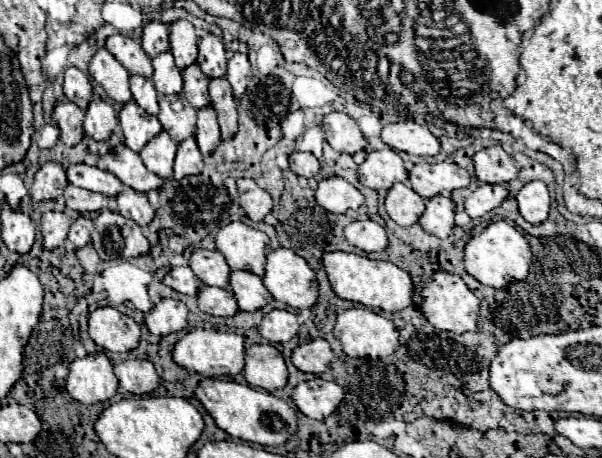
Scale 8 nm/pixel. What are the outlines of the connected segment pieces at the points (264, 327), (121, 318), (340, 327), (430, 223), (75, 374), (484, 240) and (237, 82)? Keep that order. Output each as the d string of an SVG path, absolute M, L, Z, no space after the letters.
M272 310L264 316L262 324L260 324L260 334L268 340L268 342L288 342L298 334L298 320L296 314L286 312L286 310Z
M110 306L94 310L88 318L88 326L90 338L110 352L130 352L138 348L140 326Z
M352 308L352 310L342 312L336 320L334 336L342 342L344 352L350 358L366 358L366 356L368 358L388 358L400 348L398 330L396 330L394 322L384 316L378 316L366 308Z
M438 194L430 200L426 200L426 212L424 218L420 218L420 226L438 238L448 238L454 230L454 202L450 196Z
M100 352L82 360L74 360L70 364L66 390L74 400L86 406L110 400L118 390L118 378L110 358Z
M502 220L502 222L492 222L490 226L486 226L482 234L478 234L466 244L464 262L466 262L468 274L474 276L478 282L492 286L492 288L506 288L508 284L516 280L528 278L530 268L534 264L534 256L524 234L518 232L512 224Z
M240 52L232 54L232 58L228 60L228 74L226 74L226 78L228 78L228 82L232 84L236 102L238 102L240 96L244 94L250 76L252 76L252 70L250 70L248 56L246 56L246 54L240 54Z

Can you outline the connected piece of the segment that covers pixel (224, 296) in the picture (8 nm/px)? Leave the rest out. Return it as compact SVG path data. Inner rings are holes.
M202 286L198 294L200 310L212 316L234 316L238 312L238 302L230 288L214 288Z

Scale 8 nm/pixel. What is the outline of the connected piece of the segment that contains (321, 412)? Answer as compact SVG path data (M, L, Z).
M316 376L314 380L300 382L292 392L292 400L304 416L324 420L334 414L344 400L344 388Z

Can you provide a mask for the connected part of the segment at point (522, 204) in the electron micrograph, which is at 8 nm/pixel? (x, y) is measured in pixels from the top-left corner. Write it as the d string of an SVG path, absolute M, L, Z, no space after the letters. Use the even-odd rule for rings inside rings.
M536 180L526 184L520 192L518 192L518 208L520 214L524 216L526 222L538 226L548 218L548 210L550 210L550 194L544 182Z

